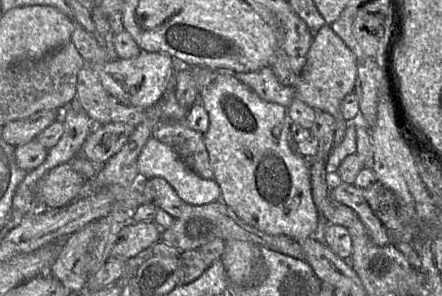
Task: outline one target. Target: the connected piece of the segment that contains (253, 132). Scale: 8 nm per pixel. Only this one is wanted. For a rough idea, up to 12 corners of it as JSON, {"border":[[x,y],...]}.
{"border":[[194,70],[221,200],[296,241],[319,212],[287,108]]}

